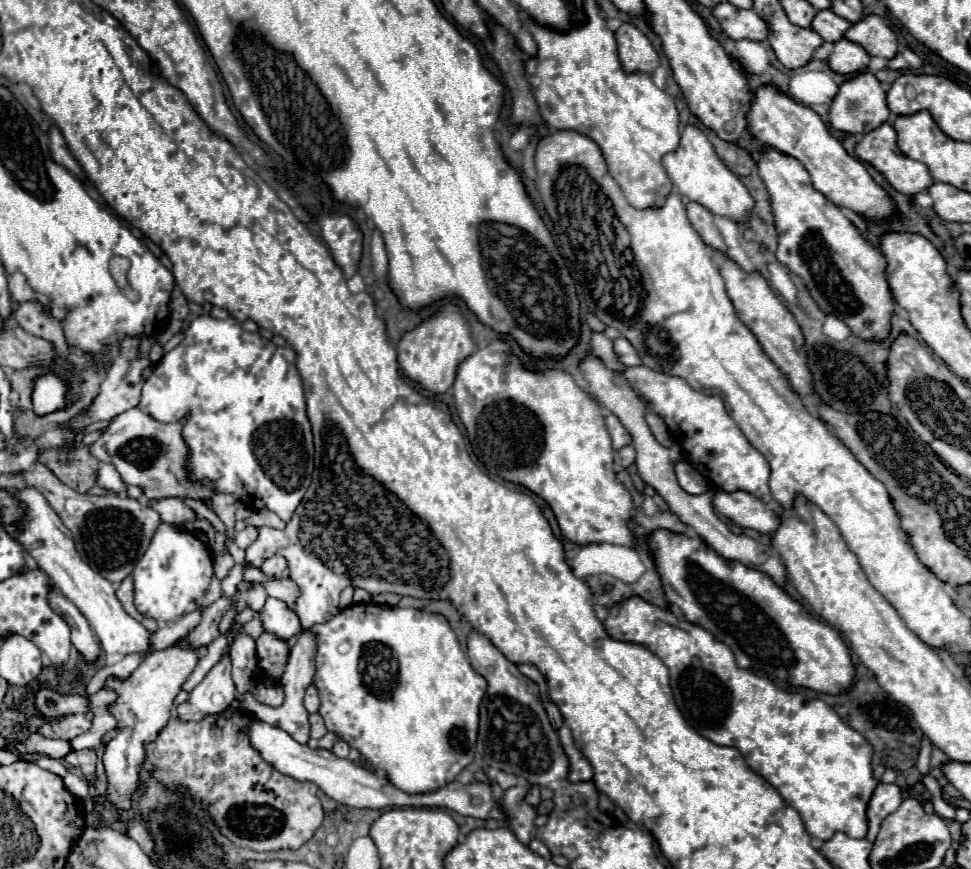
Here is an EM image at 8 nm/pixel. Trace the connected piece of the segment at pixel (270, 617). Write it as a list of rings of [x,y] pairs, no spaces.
[[[268,597],[266,605],[262,607],[260,621],[266,631],[276,633],[278,637],[284,637],[284,639],[290,639],[292,635],[300,633],[300,621],[298,621],[296,613],[290,611],[286,607],[286,603],[272,599],[272,597]]]

